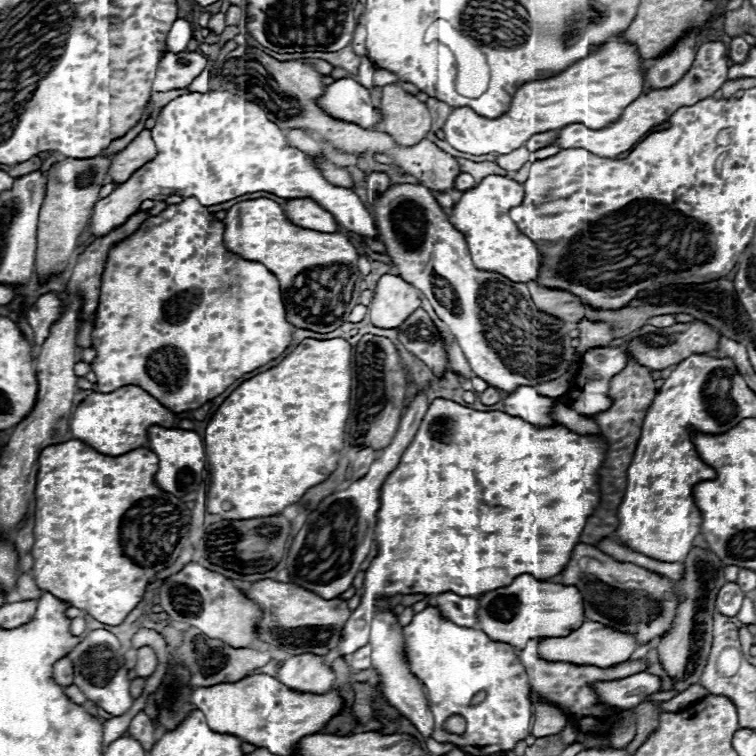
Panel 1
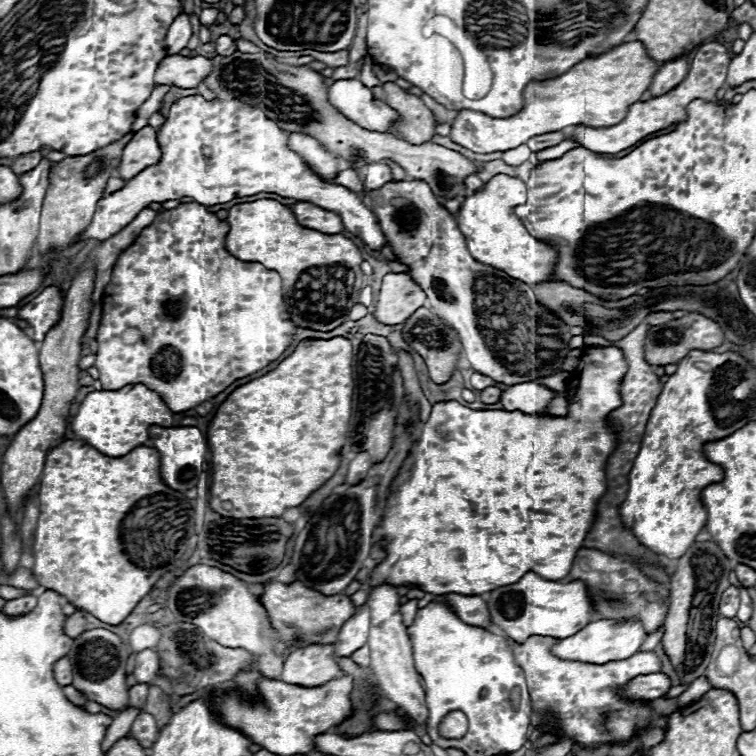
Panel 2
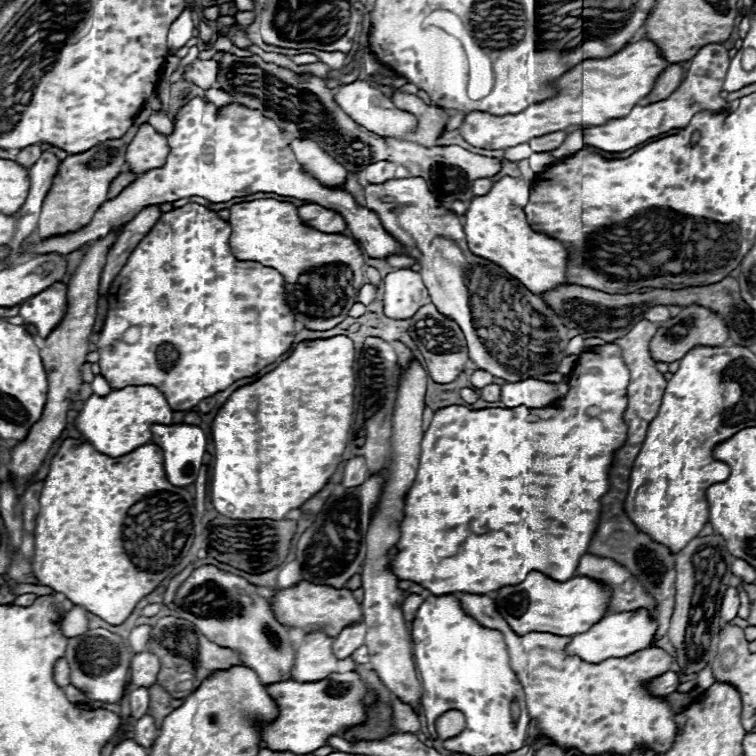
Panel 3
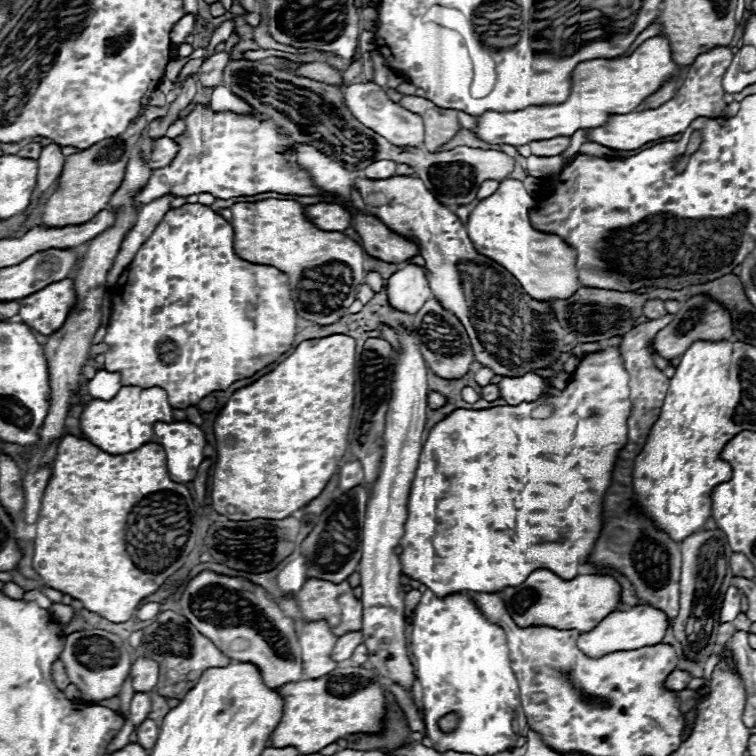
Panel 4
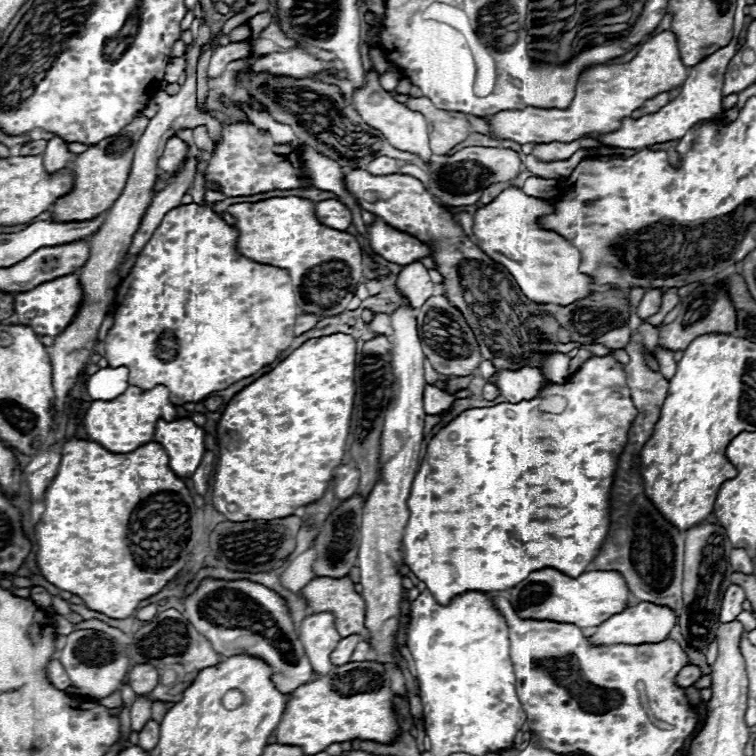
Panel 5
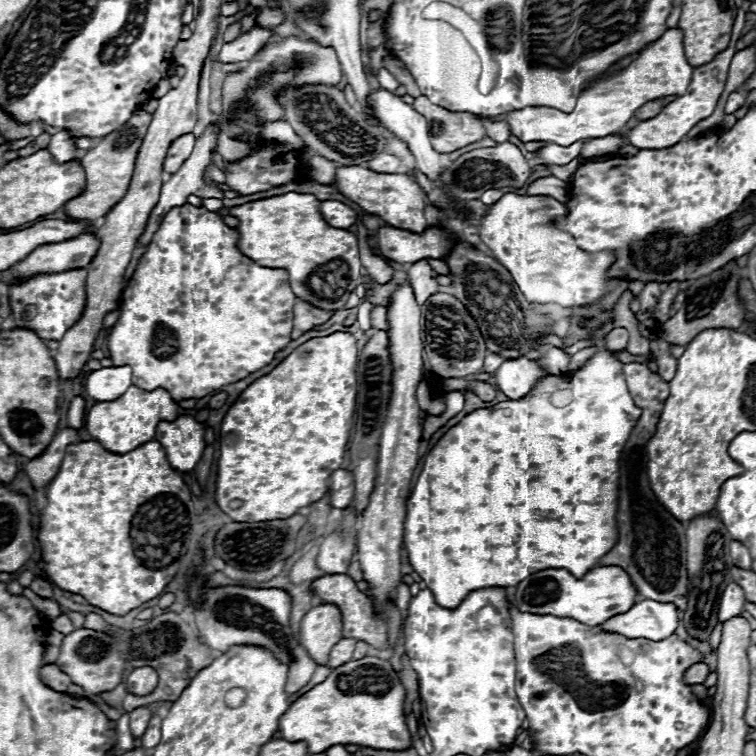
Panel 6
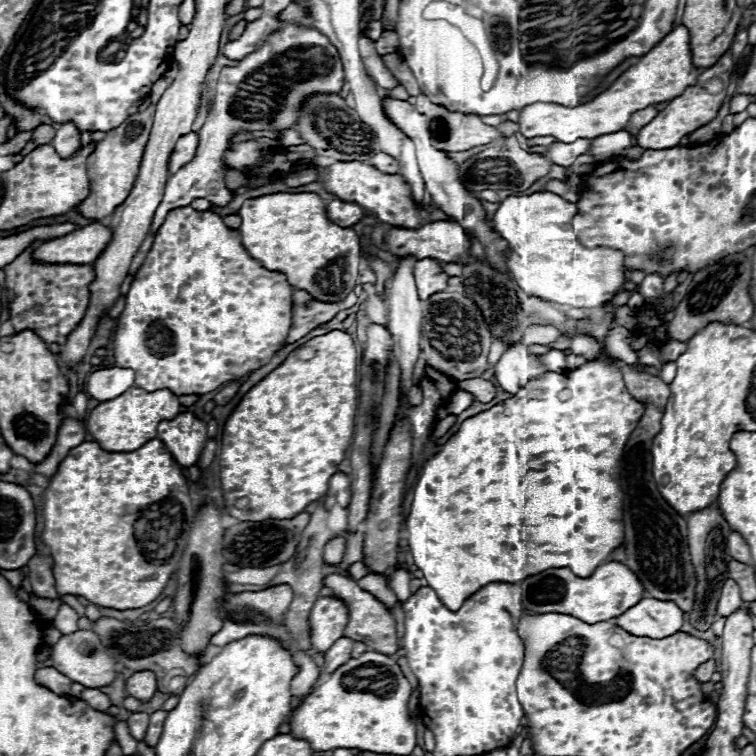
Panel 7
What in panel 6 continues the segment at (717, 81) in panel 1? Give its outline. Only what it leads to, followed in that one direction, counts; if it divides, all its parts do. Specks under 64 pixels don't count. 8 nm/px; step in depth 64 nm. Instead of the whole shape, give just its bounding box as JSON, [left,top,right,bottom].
[626,42,736,150]

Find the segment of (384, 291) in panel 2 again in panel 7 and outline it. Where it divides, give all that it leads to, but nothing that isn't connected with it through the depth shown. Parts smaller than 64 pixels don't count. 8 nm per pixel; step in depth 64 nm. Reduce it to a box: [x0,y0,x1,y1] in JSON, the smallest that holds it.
[414,258,448,300]

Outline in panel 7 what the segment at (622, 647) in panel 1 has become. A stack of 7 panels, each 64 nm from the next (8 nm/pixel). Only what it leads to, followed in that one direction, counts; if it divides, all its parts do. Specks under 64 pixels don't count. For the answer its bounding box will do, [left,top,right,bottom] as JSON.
[612,598,684,638]

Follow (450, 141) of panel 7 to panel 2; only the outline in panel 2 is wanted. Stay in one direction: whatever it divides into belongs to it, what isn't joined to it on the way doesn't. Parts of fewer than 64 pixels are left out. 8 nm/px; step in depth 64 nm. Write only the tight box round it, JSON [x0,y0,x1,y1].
[384,82,436,144]

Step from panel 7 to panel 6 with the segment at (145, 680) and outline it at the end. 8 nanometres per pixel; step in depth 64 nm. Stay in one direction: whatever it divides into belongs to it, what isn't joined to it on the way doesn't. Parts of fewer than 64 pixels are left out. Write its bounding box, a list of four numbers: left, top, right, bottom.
[126,668,158,696]

